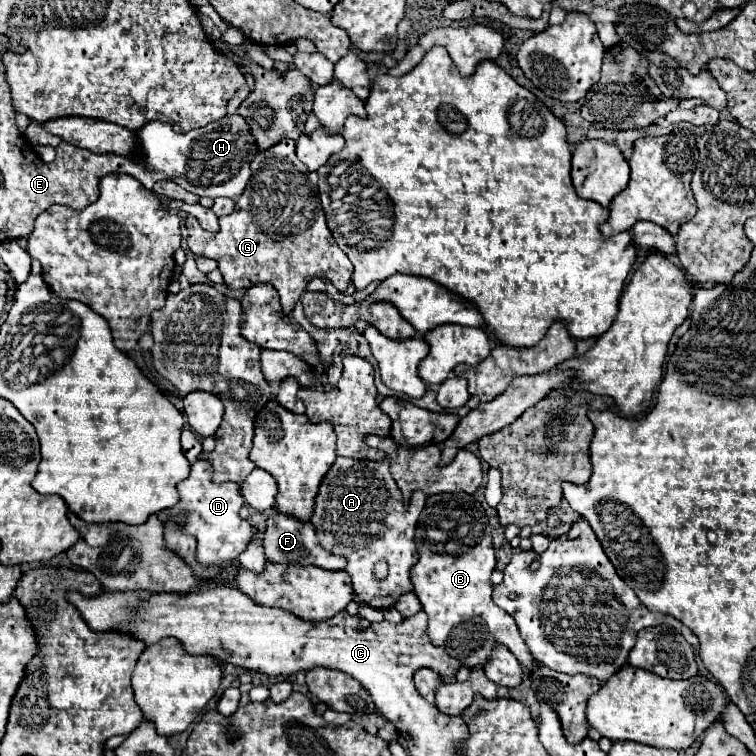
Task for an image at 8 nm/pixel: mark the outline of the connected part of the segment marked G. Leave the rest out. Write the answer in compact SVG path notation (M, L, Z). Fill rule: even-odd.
M283 139L281 143L273 145L271 149L259 151L255 159L251 161L253 175L249 181L249 187L241 195L243 201L237 201L237 207L231 215L221 217L221 231L213 233L207 237L207 231L201 227L195 227L193 237L187 241L187 247L191 253L215 259L219 263L219 271L223 273L225 285L229 289L249 289L259 283L271 283L279 297L281 297L281 307L283 315L289 315L299 301L301 293L305 291L307 283L315 277L331 281L337 291L345 293L349 283L351 283L351 273L353 265L349 257L339 249L335 243L331 231L325 225L325 215L321 209L319 201L319 191L317 191L317 173L311 173L295 155L295 141Z

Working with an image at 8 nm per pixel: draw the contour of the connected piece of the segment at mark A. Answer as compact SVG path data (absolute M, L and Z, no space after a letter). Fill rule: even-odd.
M337 457L333 467L327 471L319 487L311 523L319 543L327 551L347 559L345 571L351 575L353 593L357 595L359 603L375 609L389 609L403 593L413 591L409 571L419 559L415 549L415 527L425 499L427 497L417 491L405 507L403 495L389 473L387 461L357 461ZM379 559L389 563L389 575L383 581L373 577L373 567Z

